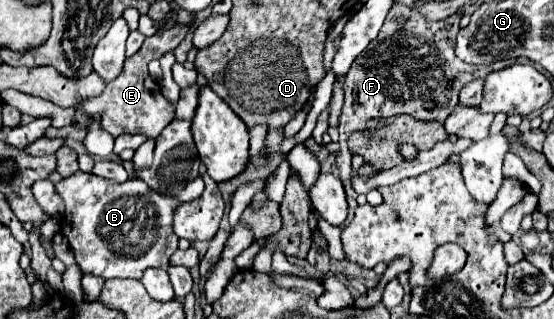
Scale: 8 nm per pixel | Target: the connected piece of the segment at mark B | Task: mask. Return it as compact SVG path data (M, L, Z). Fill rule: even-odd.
M76 172L74 176L58 182L56 190L66 202L62 232L66 234L82 272L102 276L106 280L140 280L146 268L168 268L170 256L178 250L178 236L172 232L172 216L178 204L190 202L202 194L204 180L198 176L178 196L162 196L138 178L118 184L94 174Z

